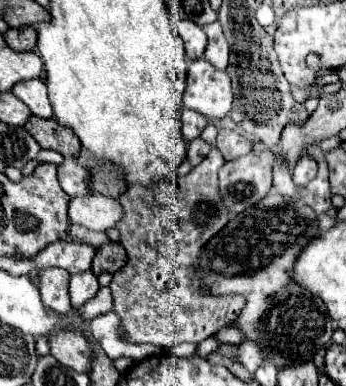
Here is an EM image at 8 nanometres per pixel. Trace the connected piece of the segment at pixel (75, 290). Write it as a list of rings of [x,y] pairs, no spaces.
[[[92,269],[82,273],[72,273],[68,279],[68,293],[74,307],[82,307],[88,299],[92,299],[98,291],[98,279],[92,273]]]

